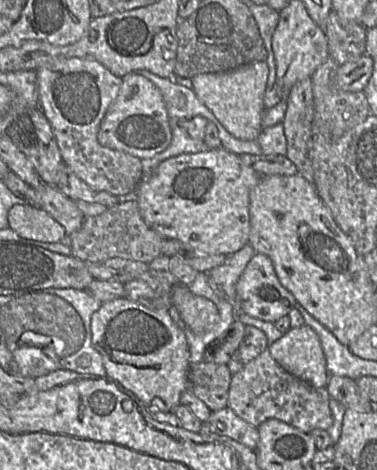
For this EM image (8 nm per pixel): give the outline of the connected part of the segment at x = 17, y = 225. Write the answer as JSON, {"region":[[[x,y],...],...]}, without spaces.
{"region":[[[16,204],[9,210],[8,228],[31,241],[66,243],[68,238],[64,227],[42,207],[28,204]]]}

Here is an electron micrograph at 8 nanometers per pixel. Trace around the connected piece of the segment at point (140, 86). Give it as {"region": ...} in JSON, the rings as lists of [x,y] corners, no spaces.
{"region":[[[134,72],[124,76],[117,98],[108,109],[98,131],[99,143],[141,160],[151,159],[165,151],[172,140],[172,130],[164,99],[155,85]]]}

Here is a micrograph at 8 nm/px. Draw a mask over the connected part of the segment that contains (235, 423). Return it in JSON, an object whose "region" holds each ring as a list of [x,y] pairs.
{"region":[[[225,407],[212,411],[207,421],[213,434],[231,438],[255,450],[259,441],[258,428],[238,417],[232,409]]]}

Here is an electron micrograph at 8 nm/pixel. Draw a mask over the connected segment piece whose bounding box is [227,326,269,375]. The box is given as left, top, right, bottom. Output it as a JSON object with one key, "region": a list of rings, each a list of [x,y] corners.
{"region":[[[245,326],[243,340],[227,363],[232,375],[258,357],[268,346],[269,343],[264,332],[254,326]]]}

